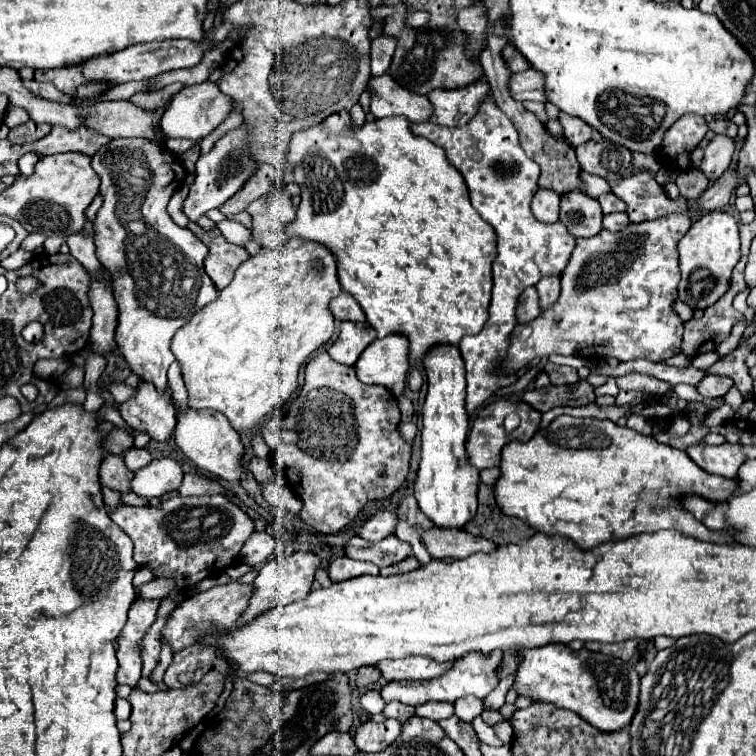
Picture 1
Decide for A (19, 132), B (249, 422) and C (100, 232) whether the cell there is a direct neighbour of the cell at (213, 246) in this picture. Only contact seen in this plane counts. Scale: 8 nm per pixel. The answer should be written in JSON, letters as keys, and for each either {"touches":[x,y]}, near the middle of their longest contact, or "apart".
{"A":"apart","B":{"touches":[234,274]},"C":{"touches":[204,258]}}

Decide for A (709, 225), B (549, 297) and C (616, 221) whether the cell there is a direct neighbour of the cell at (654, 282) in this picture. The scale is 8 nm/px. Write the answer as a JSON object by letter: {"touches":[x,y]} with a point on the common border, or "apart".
{"A":{"touches":[679,257]},"B":{"touches":[557,299]},"C":{"touches":[615,232]}}

